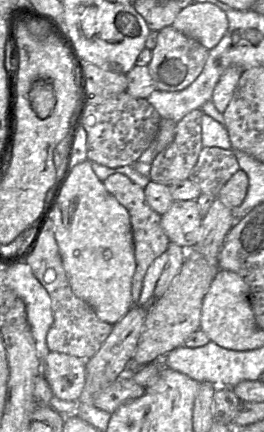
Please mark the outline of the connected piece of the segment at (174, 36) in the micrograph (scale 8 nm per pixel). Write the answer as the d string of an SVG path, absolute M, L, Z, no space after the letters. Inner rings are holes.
M166 26L158 31L157 43L151 50L151 55L147 66L156 89L172 92L185 89L200 75L209 50L196 39L183 34L173 26Z

